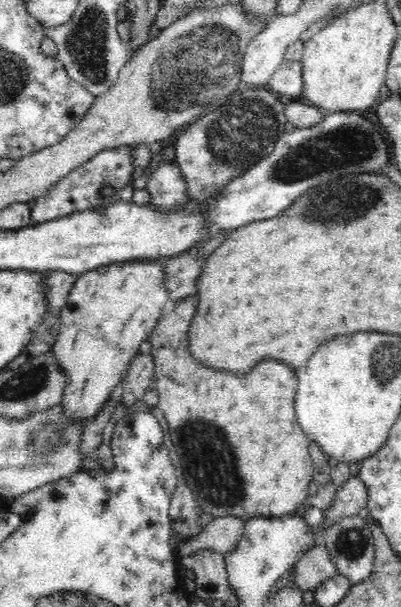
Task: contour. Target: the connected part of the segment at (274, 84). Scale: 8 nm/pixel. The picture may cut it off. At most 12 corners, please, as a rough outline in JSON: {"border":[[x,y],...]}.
{"border":[[284,60],[265,86],[275,95],[300,100],[301,61]]}

